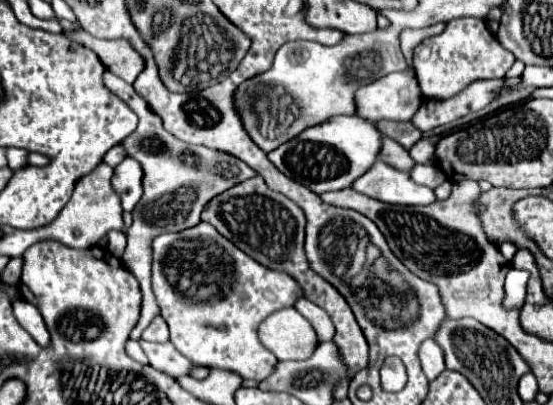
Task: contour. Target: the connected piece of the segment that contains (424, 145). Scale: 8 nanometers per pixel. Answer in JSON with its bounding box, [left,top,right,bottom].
[410,136,440,164]

